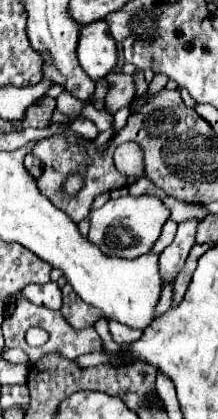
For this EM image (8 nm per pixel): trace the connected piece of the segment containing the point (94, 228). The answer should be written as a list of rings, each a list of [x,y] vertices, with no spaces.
[[[126,195],[126,197],[110,199],[104,207],[90,211],[88,239],[96,247],[100,247],[100,251],[104,255],[136,259],[140,255],[146,255],[154,247],[154,243],[160,237],[162,227],[168,219],[170,219],[170,209],[158,197],[152,197],[152,195],[140,195],[140,197]]]

